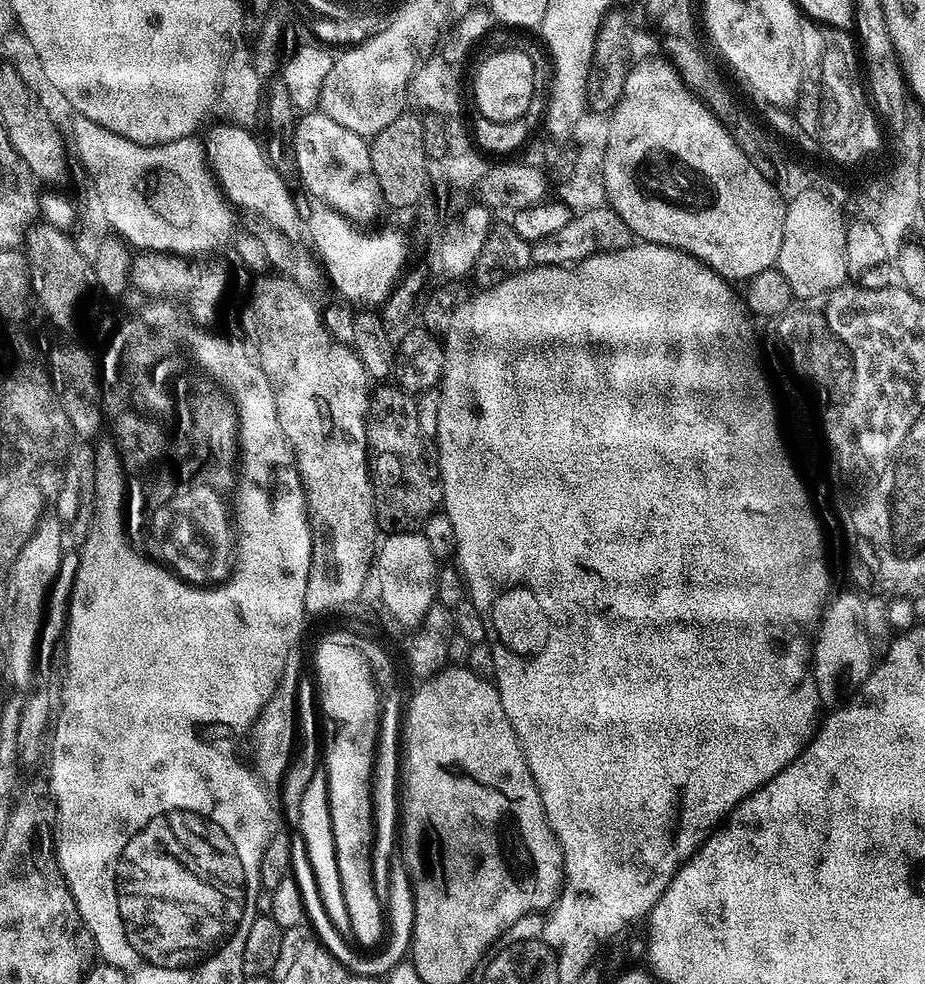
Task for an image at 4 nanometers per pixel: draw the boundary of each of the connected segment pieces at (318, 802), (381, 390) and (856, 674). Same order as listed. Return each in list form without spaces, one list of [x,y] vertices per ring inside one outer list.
[[[323,767],[314,770],[313,777],[302,793],[299,803],[299,815],[295,827],[300,830],[298,838],[306,846],[306,858],[310,858],[310,870],[314,870],[314,882],[318,886],[318,894],[322,898],[322,906],[326,906],[326,918],[338,930],[343,940],[352,940],[350,914],[346,914],[346,898],[342,898],[342,882],[338,878],[338,858],[334,854],[334,830],[330,826],[330,802],[328,801],[328,776]]]
[[[388,386],[371,389],[368,415],[364,417],[372,510],[381,533],[410,532],[419,529],[441,507],[440,465],[422,434],[422,426],[418,426],[415,399],[398,386],[384,387]]]
[[[855,591],[852,592],[842,593],[827,605],[810,644],[810,671],[816,681],[820,703],[828,710],[847,704],[867,682],[874,667],[870,638],[866,638],[866,622],[862,622],[864,600]]]

